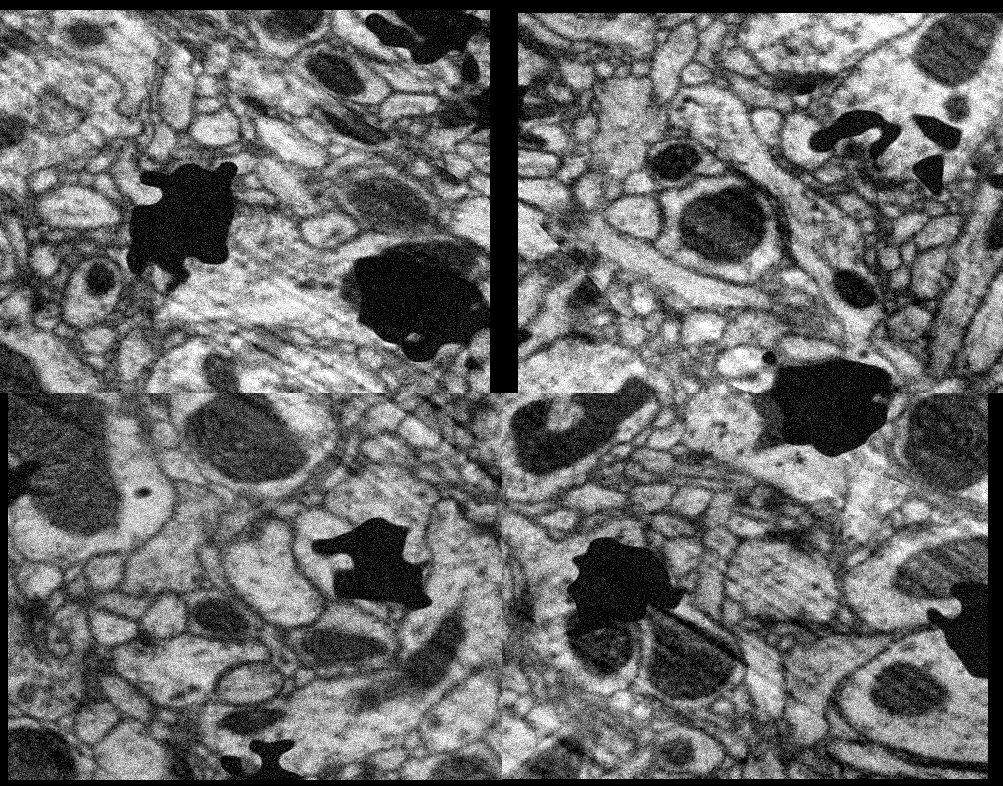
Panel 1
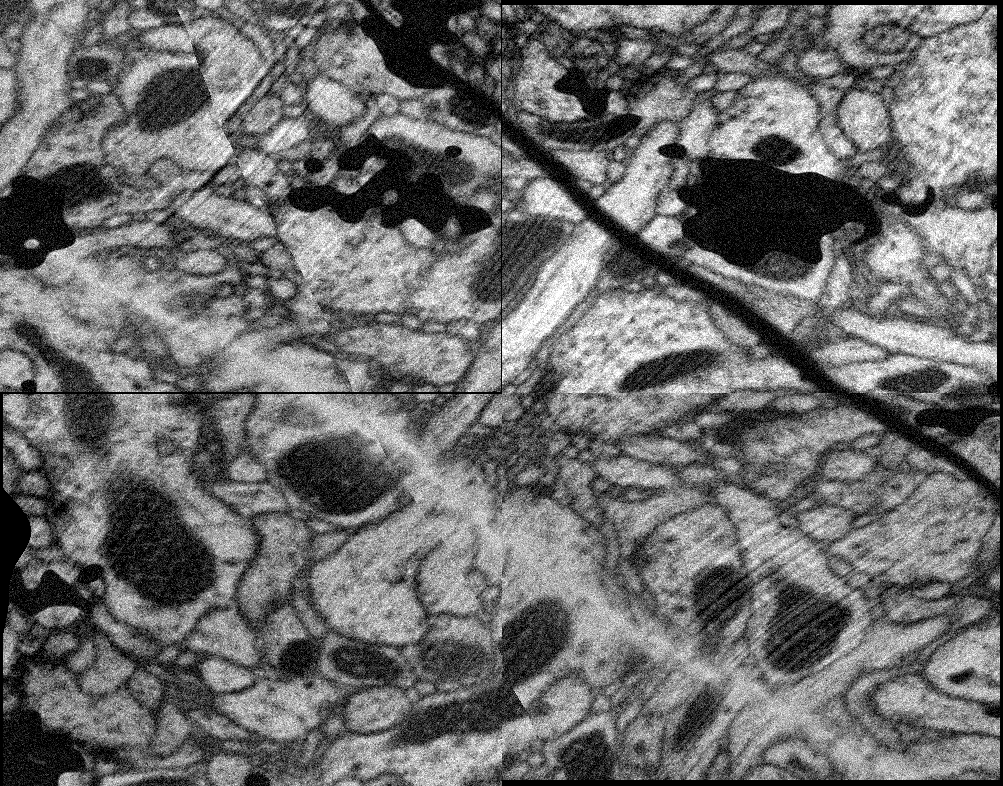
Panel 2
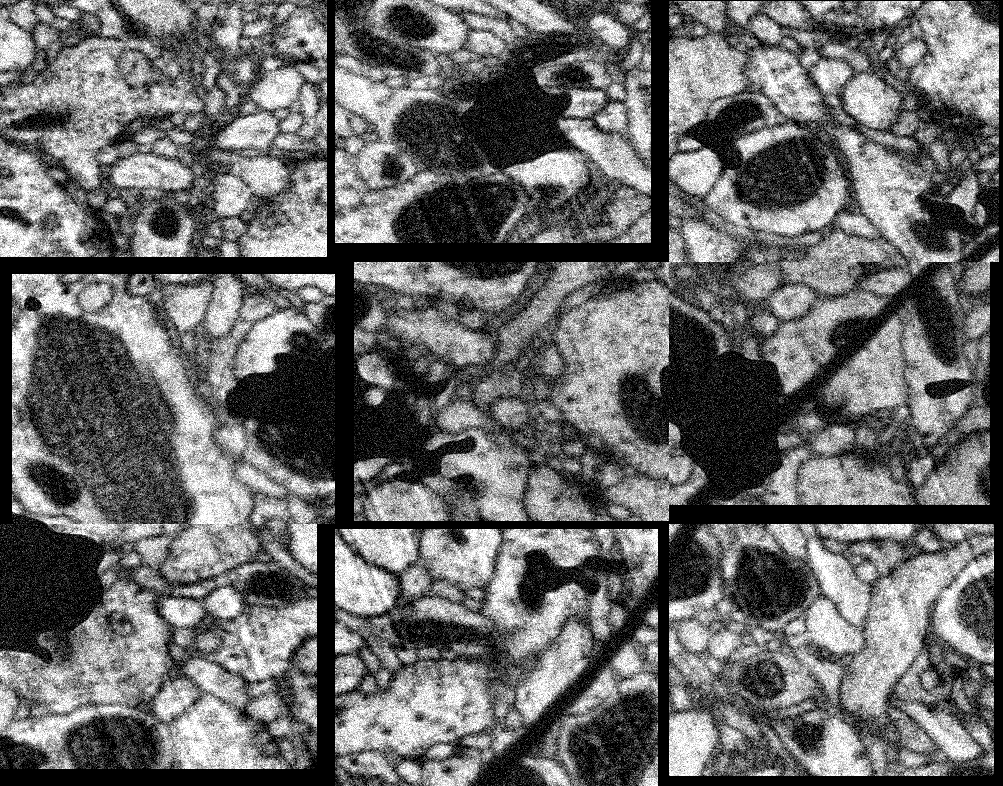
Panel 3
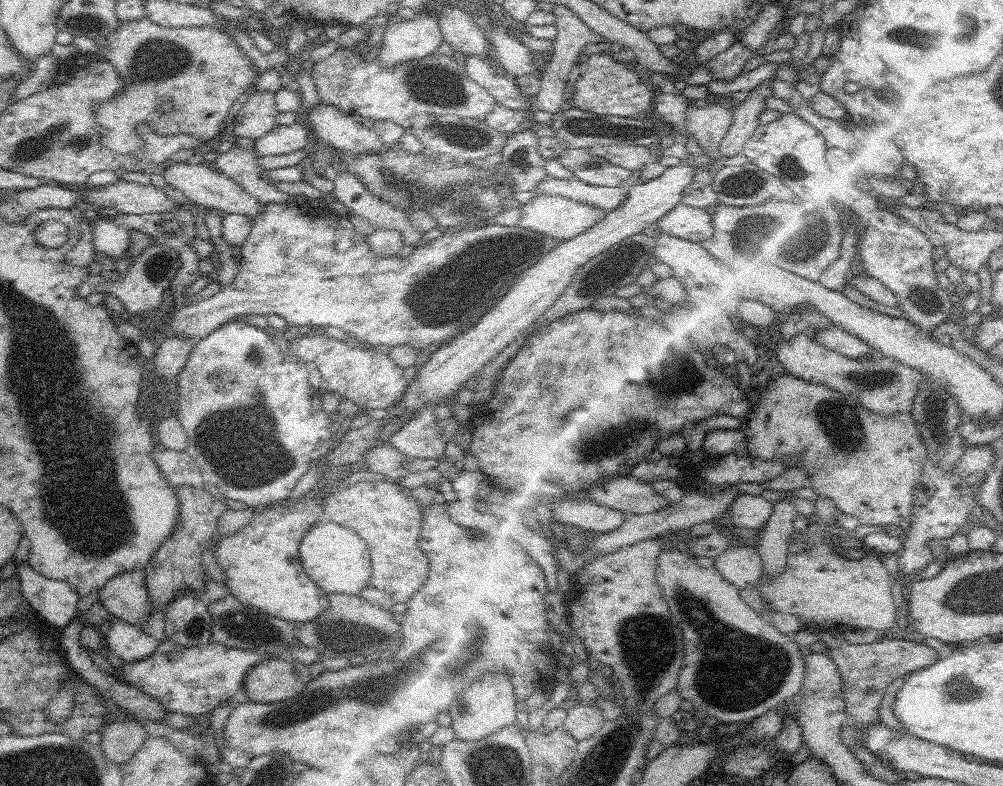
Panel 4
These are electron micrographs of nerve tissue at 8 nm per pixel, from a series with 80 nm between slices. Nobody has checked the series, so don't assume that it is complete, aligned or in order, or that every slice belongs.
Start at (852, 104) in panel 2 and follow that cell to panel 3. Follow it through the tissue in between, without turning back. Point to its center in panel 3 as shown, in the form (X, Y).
(868, 98)

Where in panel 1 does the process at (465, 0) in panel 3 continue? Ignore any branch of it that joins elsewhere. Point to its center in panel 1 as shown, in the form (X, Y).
(347, 27)

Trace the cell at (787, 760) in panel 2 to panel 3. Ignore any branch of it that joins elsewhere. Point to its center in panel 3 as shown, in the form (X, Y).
(829, 749)

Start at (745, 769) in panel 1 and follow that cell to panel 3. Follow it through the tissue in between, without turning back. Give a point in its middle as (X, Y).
(899, 615)

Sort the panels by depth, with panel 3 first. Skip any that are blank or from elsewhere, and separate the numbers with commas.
3, 1, 4, 2

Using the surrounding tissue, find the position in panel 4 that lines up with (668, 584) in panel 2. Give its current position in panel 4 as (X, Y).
(602, 627)

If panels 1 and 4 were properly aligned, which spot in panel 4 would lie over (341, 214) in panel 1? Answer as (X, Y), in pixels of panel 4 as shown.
(412, 218)

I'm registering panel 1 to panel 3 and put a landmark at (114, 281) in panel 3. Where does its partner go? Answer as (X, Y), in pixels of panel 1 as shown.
(29, 309)

